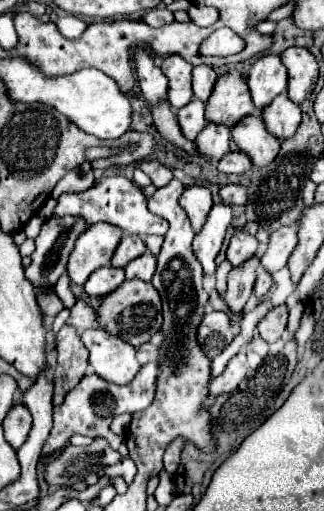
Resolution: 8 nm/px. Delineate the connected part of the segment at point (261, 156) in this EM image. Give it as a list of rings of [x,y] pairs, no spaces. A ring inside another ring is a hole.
[[[244,117],[236,127],[232,127],[232,139],[260,169],[270,165],[280,151],[280,141],[274,135],[268,135],[260,117]]]

